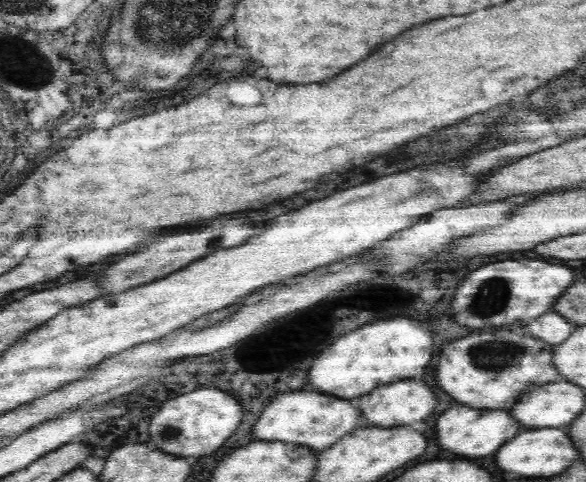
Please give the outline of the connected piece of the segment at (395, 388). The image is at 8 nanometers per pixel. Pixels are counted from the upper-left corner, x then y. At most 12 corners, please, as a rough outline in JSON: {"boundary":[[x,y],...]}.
{"boundary":[[424,380],[379,385],[352,402],[364,425],[396,428],[430,417]]}

